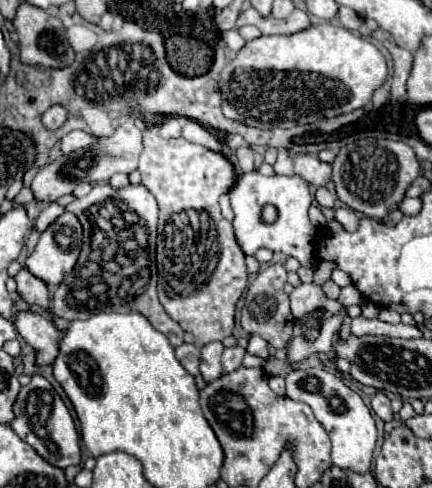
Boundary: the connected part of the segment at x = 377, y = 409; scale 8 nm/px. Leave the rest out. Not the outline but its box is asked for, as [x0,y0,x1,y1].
[372,393,392,421]

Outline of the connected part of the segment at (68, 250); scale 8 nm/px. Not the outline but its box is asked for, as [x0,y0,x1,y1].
[24,213,82,285]

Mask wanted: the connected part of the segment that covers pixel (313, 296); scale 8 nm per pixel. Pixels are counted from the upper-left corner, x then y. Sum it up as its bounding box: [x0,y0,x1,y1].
[290,283,342,317]

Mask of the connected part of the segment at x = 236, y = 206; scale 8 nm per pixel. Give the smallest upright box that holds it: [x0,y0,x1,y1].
[230,171,318,267]

